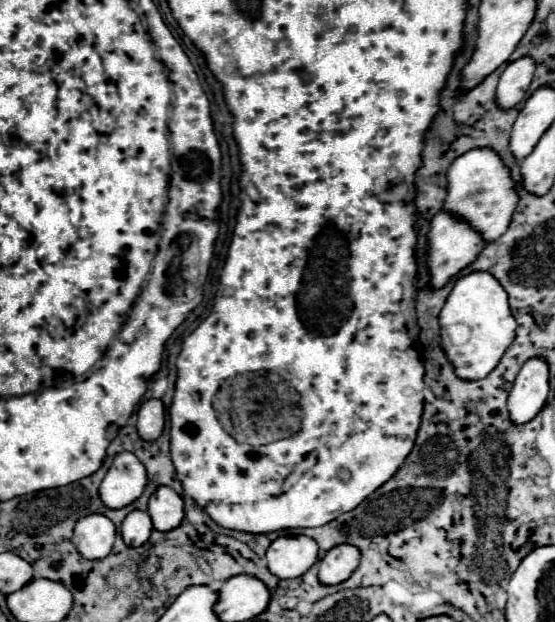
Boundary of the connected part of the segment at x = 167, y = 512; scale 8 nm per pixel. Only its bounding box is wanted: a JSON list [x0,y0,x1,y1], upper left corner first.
[149,486,183,532]

